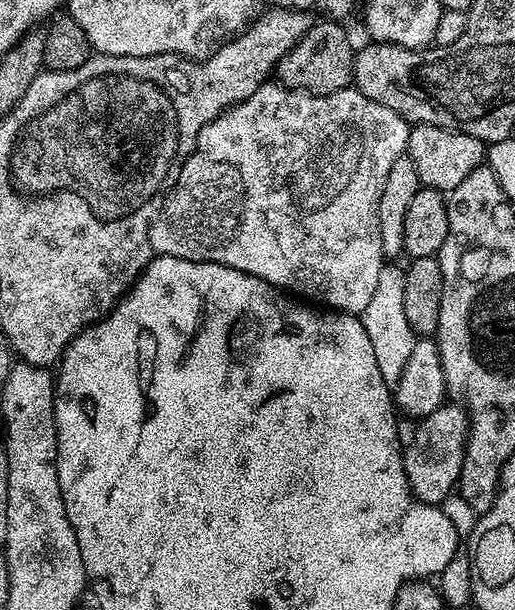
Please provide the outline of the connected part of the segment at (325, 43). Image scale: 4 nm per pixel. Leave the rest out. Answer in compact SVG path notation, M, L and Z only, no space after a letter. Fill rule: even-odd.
M315 22L288 50L278 59L276 69L277 83L296 92L308 92L311 96L327 96L338 92L341 88L351 87L354 78L355 45L350 45L346 32L338 22ZM326 23L326 24L322 24Z

